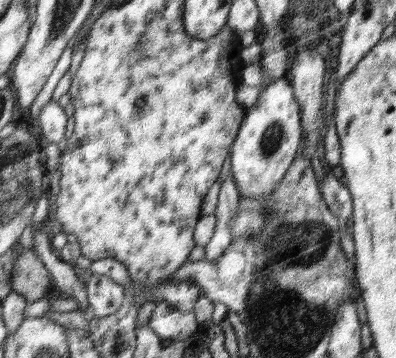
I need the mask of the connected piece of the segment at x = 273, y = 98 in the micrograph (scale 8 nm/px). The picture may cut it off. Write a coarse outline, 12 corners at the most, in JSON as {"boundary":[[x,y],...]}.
{"boundary":[[288,78],[246,109],[230,173],[240,195],[275,193],[300,150]]}

